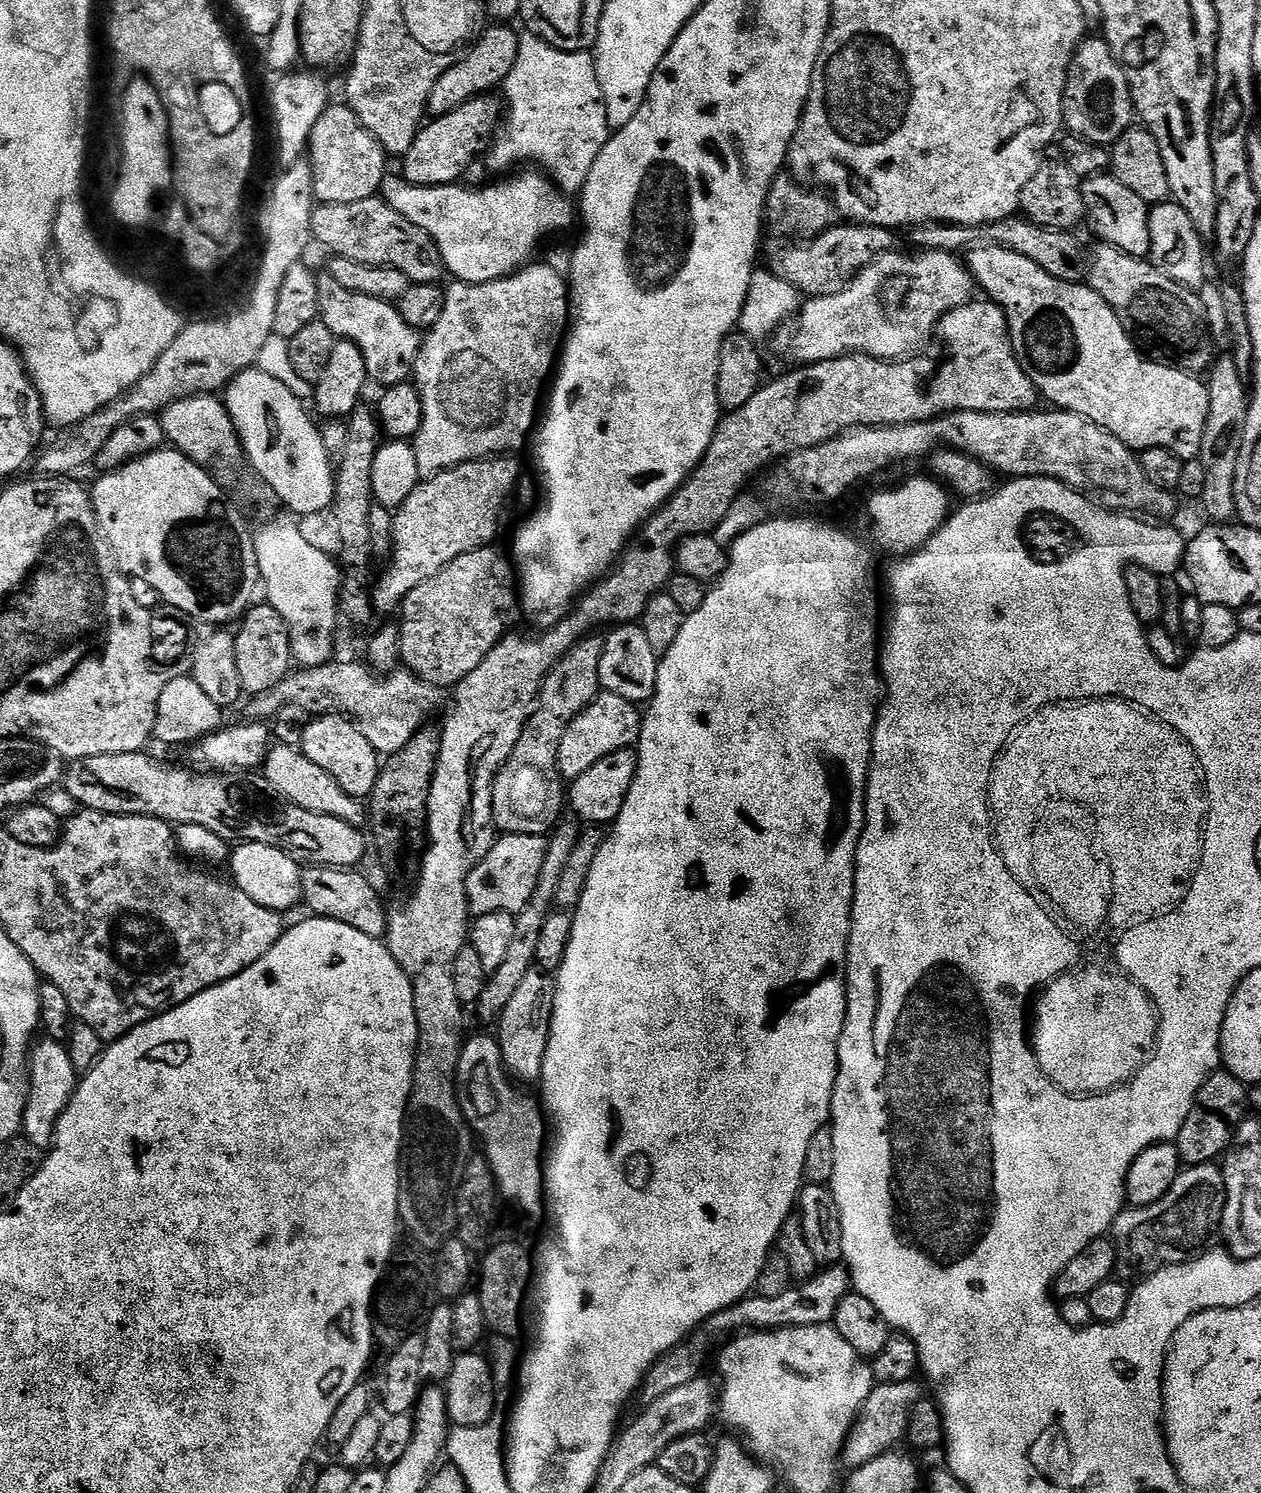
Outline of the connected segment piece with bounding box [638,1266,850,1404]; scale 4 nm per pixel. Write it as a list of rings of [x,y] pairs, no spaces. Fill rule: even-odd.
[[[844,1266],[825,1267],[817,1271],[809,1280],[797,1283],[796,1288],[788,1288],[777,1296],[749,1295],[739,1300],[734,1306],[714,1314],[706,1323],[701,1324],[687,1340],[671,1348],[664,1356],[659,1356],[654,1366],[644,1375],[644,1383],[640,1386],[639,1399],[644,1404],[654,1402],[654,1398],[662,1398],[662,1394],[670,1394],[670,1390],[678,1390],[678,1386],[686,1386],[690,1382],[701,1379],[704,1363],[713,1359],[714,1354],[729,1340],[747,1334],[753,1330],[758,1332],[775,1332],[777,1328],[809,1328],[815,1324],[829,1325],[838,1308],[838,1302],[850,1291],[850,1277]]]

